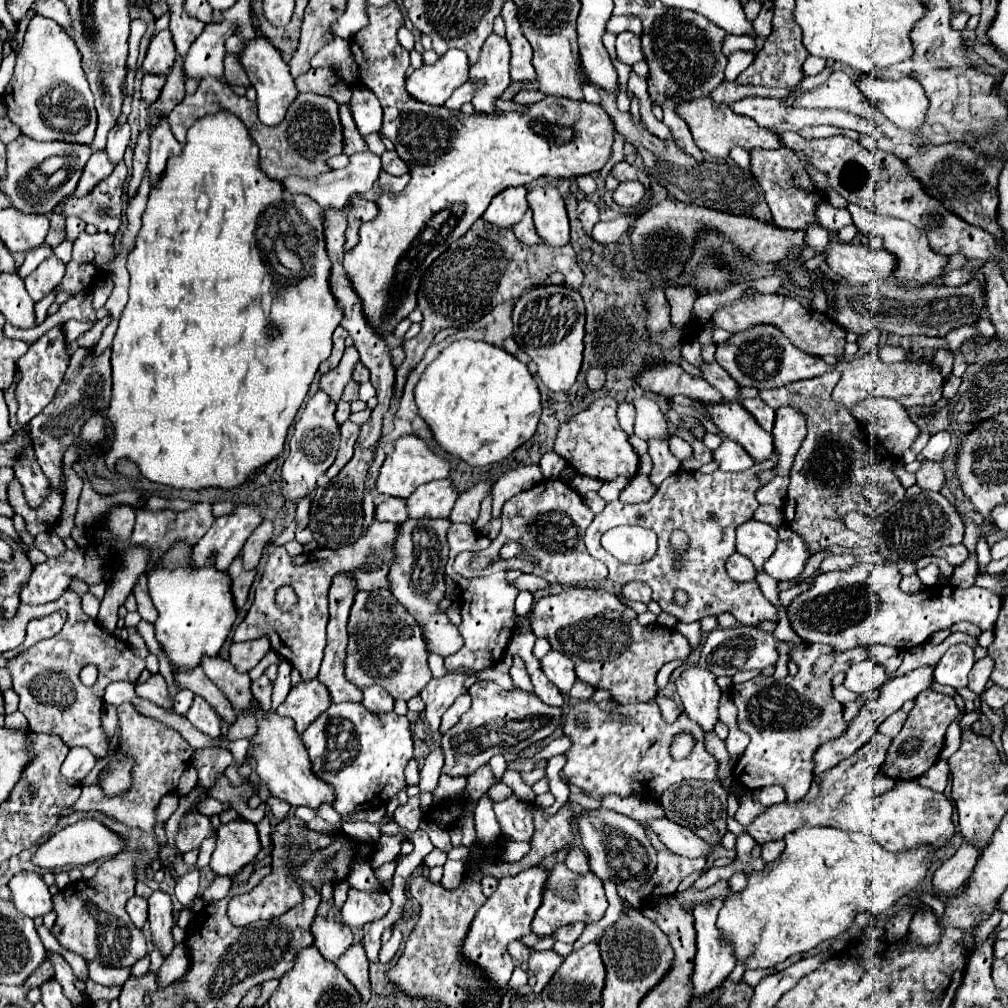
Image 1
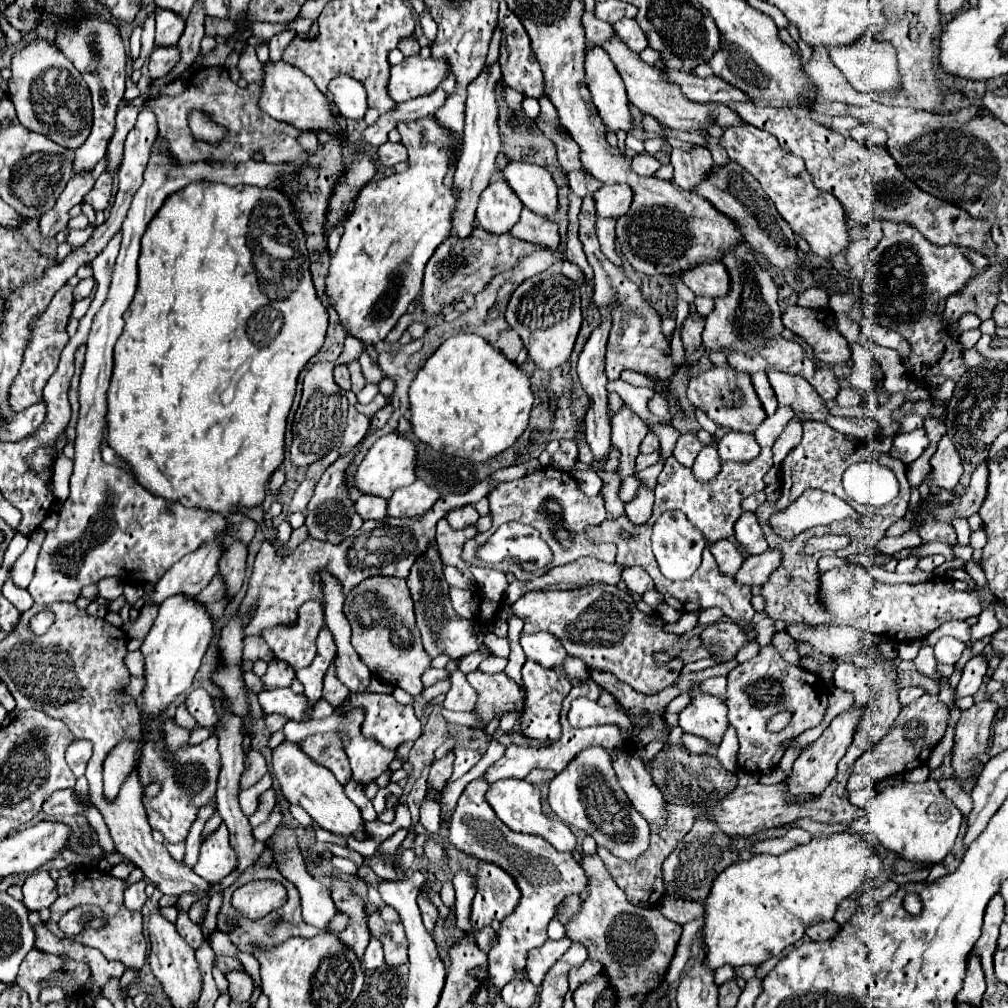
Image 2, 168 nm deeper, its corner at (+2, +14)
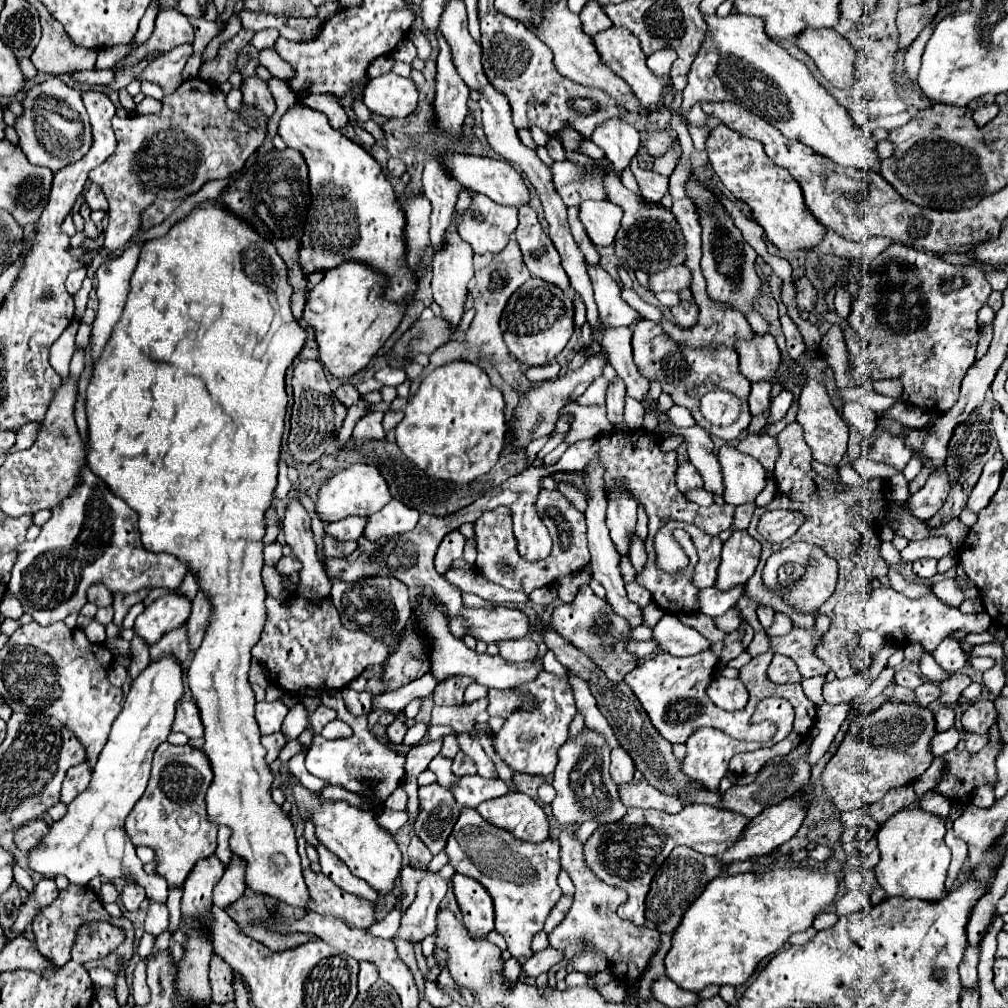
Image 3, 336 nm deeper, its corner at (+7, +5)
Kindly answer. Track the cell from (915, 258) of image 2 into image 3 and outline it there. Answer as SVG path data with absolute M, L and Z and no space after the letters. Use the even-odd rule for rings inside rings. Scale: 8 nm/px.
M893 243L889 245L879 257L875 257L871 261L871 279L873 283L867 285L869 289L869 295L871 295L871 305L863 305L863 299L855 299L853 307L851 307L851 315L849 315L849 323L851 323L851 329L849 333L845 335L845 343L847 343L847 349L849 349L849 363L851 363L851 369L853 369L853 375L859 383L873 383L877 379L899 379L903 383L903 395L901 399L907 403L907 405L913 405L913 407L923 407L923 409L931 409L931 411L949 411L955 401L959 399L959 389L961 389L961 381L963 377L967 375L967 369L973 365L975 361L975 347L977 347L979 340L979 327L977 327L977 311L987 303L987 297L991 293L991 285L987 283L985 275L975 269L975 267L963 267L963 265L951 265L947 261L943 261L941 257L933 255L933 253L925 253L925 251L915 251L913 247L907 247L907 245L901 245L901 243ZM955 275L963 275L965 279L965 285L959 287L959 289L953 289L953 291L943 291L945 283L949 279L953 279Z

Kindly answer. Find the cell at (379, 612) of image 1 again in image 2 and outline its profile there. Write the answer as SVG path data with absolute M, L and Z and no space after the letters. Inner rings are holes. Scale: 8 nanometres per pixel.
M388 576L366 578L352 590L352 594L346 596L344 614L352 626L352 646L372 674L392 686L404 688L412 696L420 696L424 690L420 678L424 670L430 668L432 658L428 658L422 648L406 580Z

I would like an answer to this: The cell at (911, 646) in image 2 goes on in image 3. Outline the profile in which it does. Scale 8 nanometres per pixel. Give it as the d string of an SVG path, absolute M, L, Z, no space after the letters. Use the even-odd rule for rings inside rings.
M943 639L939 643L939 647L933 651L933 657L935 657L937 665L949 673L961 671L967 661L967 655L963 653L963 649L959 647L959 643L955 639Z

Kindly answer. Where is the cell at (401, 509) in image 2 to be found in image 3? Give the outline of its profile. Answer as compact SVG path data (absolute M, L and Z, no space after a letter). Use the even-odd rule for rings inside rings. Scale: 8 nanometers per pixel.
M393 499L375 515L369 517L363 535L375 541L379 537L391 537L391 535L413 531L417 523L419 523L419 511L407 507L399 499Z

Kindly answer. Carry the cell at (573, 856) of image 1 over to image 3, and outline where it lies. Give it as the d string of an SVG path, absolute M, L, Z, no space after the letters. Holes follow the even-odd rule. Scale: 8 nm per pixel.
M515 791L481 803L477 811L491 825L513 833L515 839L543 843L549 839L549 825L541 805L529 795Z

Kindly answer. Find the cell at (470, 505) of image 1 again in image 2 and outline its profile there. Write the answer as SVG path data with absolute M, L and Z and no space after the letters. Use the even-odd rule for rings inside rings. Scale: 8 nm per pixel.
M464 506L464 508L452 510L452 512L446 516L446 520L448 520L448 524L450 524L454 530L462 530L462 528L466 528L466 526L476 524L478 512L474 510L474 506Z

